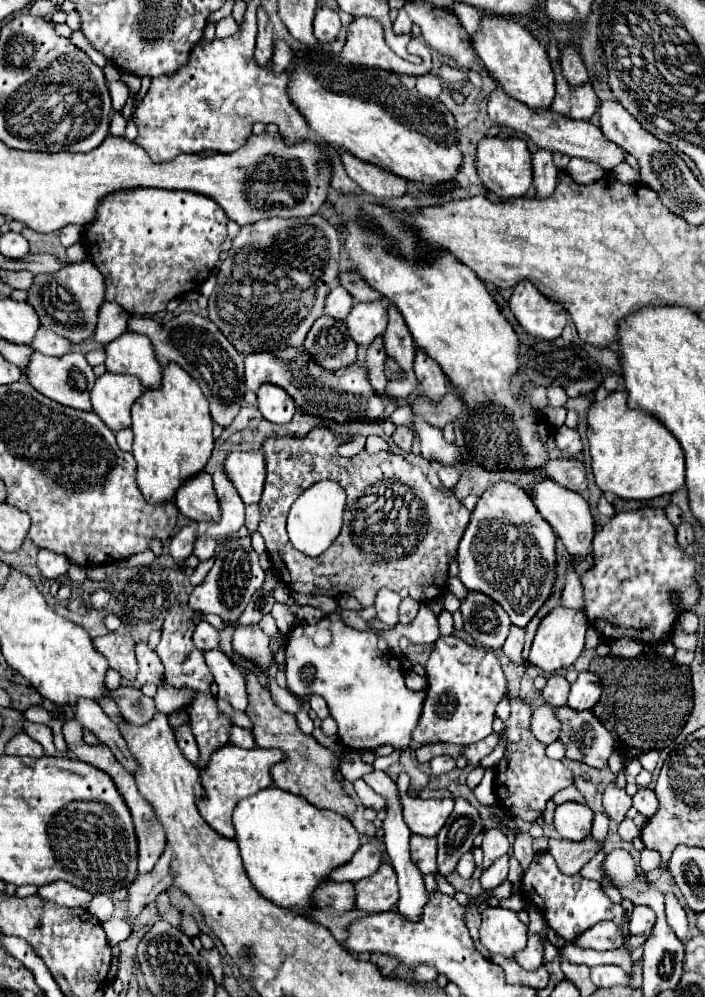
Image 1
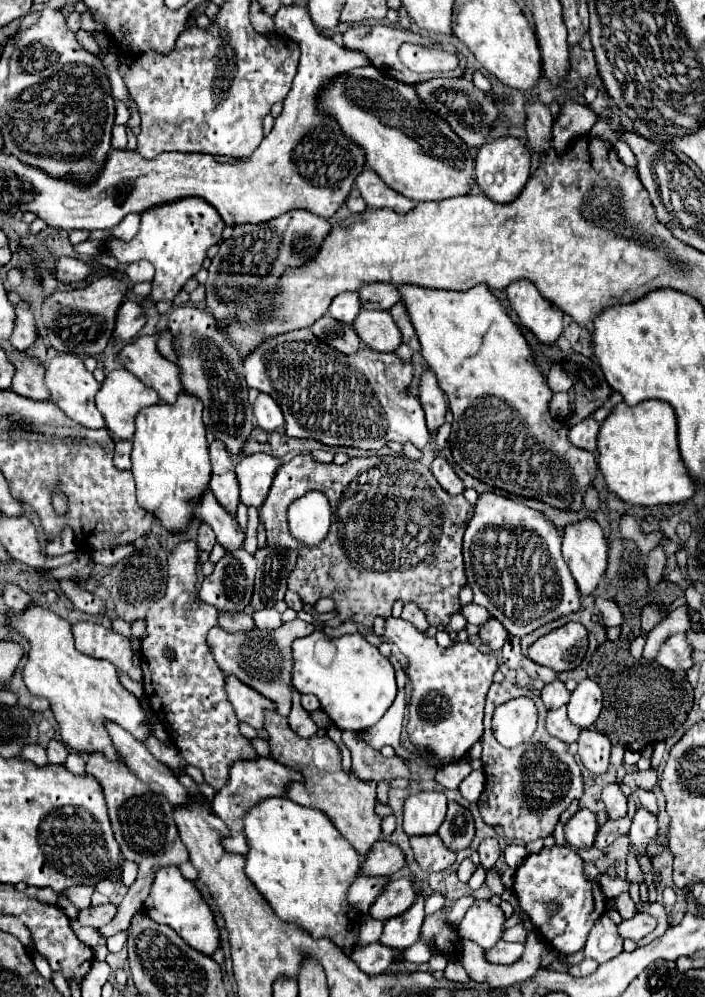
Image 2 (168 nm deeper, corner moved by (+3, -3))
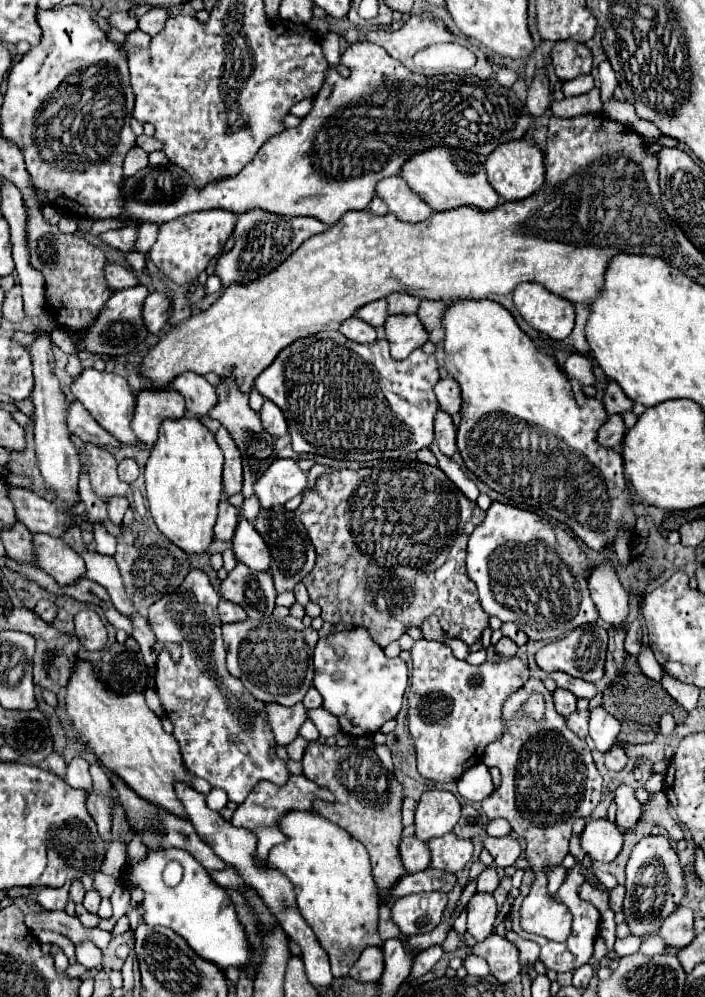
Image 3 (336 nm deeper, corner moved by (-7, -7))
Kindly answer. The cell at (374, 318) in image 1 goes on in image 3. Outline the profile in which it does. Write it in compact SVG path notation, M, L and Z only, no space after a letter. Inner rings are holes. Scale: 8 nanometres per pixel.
M389 316L385 324L385 334L391 344L391 356L393 358L405 358L413 350L421 348L427 340L429 334L419 320L419 316Z

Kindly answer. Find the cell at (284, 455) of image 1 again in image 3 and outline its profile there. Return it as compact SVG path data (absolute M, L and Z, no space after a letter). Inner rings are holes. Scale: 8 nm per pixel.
M387 460L387 462L379 462L377 466L371 466L371 468L361 468L357 472L355 470L339 470L339 472L331 472L331 474L321 476L317 480L315 490L303 492L303 502L295 510L297 516L303 520L305 530L307 530L307 534L315 546L315 552L317 552L315 566L313 566L311 574L307 574L303 578L303 584L307 586L311 602L317 602L321 606L321 618L329 624L343 622L343 624L353 624L353 626L367 626L371 636L381 644L381 648L385 648L387 644L399 640L401 634L405 634L411 626L419 628L419 624L425 618L435 614L449 638L459 638L467 646L475 644L481 638L483 630L489 628L489 614L483 612L479 598L477 598L477 588L471 580L467 580L467 568L465 568L465 550L467 550L467 540L469 540L469 534L465 532L465 524L469 522L475 508L477 508L477 504L467 500L465 494L445 476L445 472L441 468L423 464L419 460L411 460L411 462Z

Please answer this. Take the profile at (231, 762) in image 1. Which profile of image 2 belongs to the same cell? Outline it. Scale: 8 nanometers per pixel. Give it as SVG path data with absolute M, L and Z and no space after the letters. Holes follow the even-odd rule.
M255 758L255 760L237 760L231 764L229 768L229 778L227 778L227 784L217 790L213 802L211 802L211 808L213 812L217 812L217 816L221 816L221 820L227 824L229 828L229 836L223 838L221 846L227 850L227 852L237 852L237 854L245 854L247 852L247 844L245 844L245 836L243 836L243 828L241 828L241 818L243 814L253 806L257 804L259 800L263 798L269 798L269 796L283 796L285 792L285 786L289 782L301 782L303 776L289 768L289 766L283 766L281 762L273 760L273 758Z

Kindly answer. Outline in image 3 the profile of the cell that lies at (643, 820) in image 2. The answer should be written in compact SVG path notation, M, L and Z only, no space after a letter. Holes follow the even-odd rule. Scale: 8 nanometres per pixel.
M647 836L639 840L627 862L623 900L623 914L631 936L645 938L647 934L655 934L661 928L663 920L679 908L681 898L685 896L685 886L687 882L683 876L683 868L669 840L665 836Z

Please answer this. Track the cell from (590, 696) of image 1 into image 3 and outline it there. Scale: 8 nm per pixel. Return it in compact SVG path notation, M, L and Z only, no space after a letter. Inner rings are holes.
M603 708L591 710L591 720L589 720L589 736L595 742L595 748L599 752L609 752L611 746L617 744L617 734L621 730L621 722L607 714Z

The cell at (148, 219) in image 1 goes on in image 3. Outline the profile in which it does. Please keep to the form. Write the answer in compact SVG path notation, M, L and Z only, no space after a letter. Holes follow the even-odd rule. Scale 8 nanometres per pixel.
M227 210L193 212L187 216L179 216L179 220L161 224L157 242L149 250L149 258L173 282L191 284L197 280L197 274L207 268L209 260L221 252L223 244L229 240L235 228L235 222L237 222L237 214Z

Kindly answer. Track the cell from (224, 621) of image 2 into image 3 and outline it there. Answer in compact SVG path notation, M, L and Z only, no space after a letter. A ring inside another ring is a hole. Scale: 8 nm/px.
M223 598L219 602L219 616L221 616L223 622L239 622L239 620L247 618L243 608L239 608L237 604L233 604L229 600L223 600Z

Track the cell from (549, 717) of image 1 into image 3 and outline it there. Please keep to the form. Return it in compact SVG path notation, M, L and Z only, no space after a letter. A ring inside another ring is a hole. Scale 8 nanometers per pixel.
M577 710L571 716L567 716L567 726L579 736L579 738L587 738L589 730L589 710Z

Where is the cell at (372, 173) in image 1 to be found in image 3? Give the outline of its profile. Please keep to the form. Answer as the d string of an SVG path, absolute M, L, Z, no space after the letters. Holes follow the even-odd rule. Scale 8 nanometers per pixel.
M401 176L383 178L377 184L377 196L387 202L389 212L393 212L403 222L423 222L433 210L407 186Z

